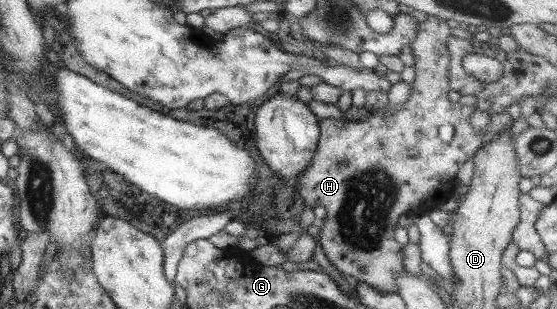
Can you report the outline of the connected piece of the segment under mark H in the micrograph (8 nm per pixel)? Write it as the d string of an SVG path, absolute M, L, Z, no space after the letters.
M429 16L425 22L419 22L417 38L410 44L414 55L414 67L416 78L410 85L411 94L409 99L396 107L395 113L390 114L390 111L385 107L383 110L371 112L371 115L364 120L348 121L344 119L335 118L318 118L320 127L320 138L318 141L318 148L315 152L312 162L309 167L302 173L299 179L295 180L295 185L292 186L293 191L299 193L302 203L305 203L309 208L325 207L327 215L322 222L320 222L319 243L325 251L327 258L331 261L333 266L339 272L357 283L365 283L377 291L393 293L397 292L397 277L399 275L409 275L405 270L403 262L403 244L397 243L393 233L399 226L397 221L401 215L406 214L407 211L425 211L425 199L435 195L451 195L453 185L449 185L455 176L458 176L458 171L463 163L467 163L469 159L473 159L476 151L488 141L494 140L496 135L505 128L511 127L515 122L506 111L490 114L489 123L486 128L476 130L470 122L471 116L476 112L476 106L463 106L451 104L447 98L447 93L452 90L450 85L450 51L447 48L447 39L450 37L449 31L451 28L447 25L446 20L435 16Z

